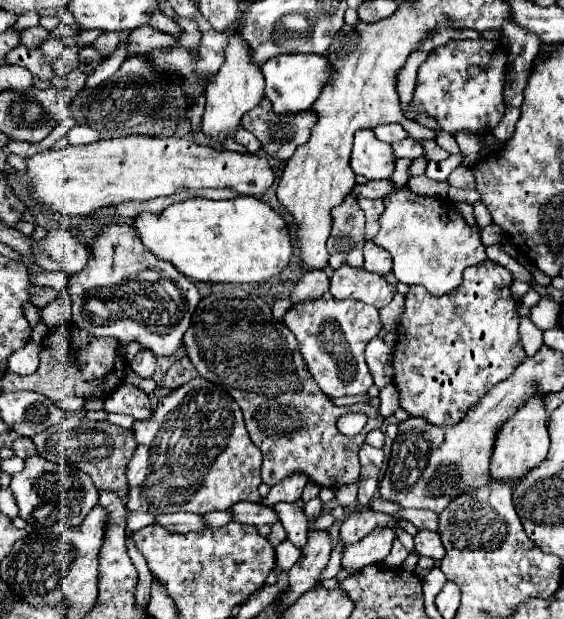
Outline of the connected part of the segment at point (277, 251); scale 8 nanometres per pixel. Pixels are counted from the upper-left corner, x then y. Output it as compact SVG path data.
M236 197L228 201L212 201L212 199L186 199L166 207L162 213L142 213L134 219L136 233L144 247L154 253L158 259L172 263L182 275L192 281L202 283L260 283L270 279L288 265L292 255L292 243L288 237L286 221L270 209L268 203L252 197Z

